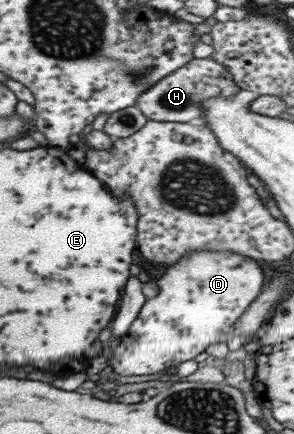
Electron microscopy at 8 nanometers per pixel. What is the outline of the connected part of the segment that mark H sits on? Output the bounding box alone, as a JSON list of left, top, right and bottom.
[135,58,240,123]

